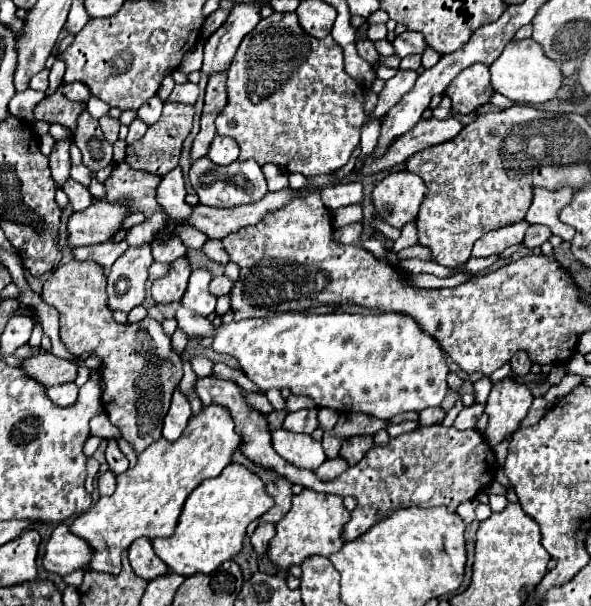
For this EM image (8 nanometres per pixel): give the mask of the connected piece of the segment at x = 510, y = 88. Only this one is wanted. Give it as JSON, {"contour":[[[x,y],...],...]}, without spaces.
{"contour":[[[532,38],[520,40],[520,44],[510,42],[500,54],[500,58],[490,66],[490,72],[492,72],[492,88],[502,96],[514,100],[516,104],[550,102],[556,98],[564,80],[560,72],[560,64],[544,56],[540,44],[536,44]]]}

